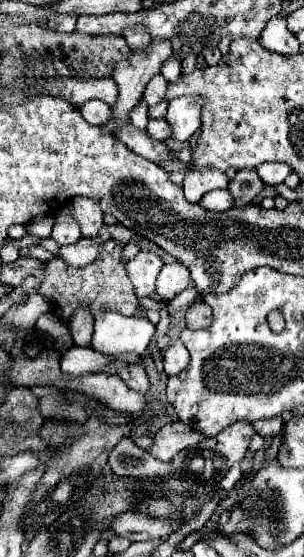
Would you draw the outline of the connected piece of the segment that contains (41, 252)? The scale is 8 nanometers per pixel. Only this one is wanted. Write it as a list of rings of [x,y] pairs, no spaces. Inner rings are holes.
[[[40,245],[22,247],[22,249],[20,249],[20,255],[22,255],[22,257],[34,257],[34,259],[38,259],[38,261],[50,261],[50,259],[54,257],[50,251],[46,251],[46,249],[40,247]]]

